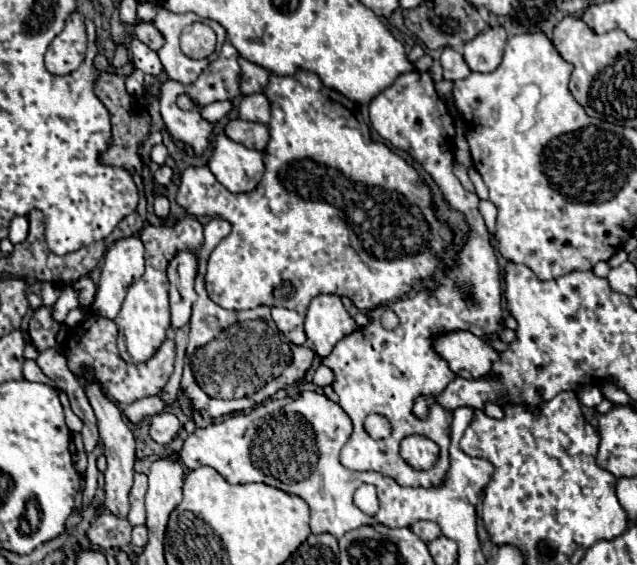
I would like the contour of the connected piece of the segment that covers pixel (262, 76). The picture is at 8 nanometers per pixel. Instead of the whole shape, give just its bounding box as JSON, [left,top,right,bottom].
[240,58,270,94]

